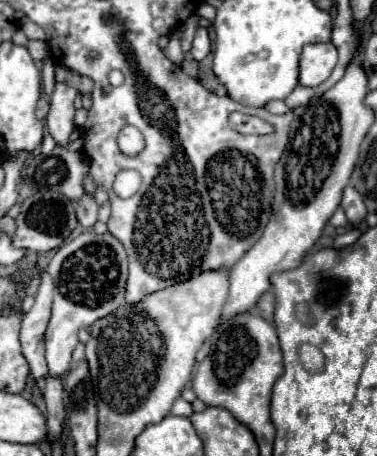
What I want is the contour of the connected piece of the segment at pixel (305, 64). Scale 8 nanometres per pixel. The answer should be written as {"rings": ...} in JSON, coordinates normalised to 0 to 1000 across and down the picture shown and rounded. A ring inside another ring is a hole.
{"rings":[[[881,92],[806,101],[796,123],[796,189],[812,189],[812,193],[849,189],[886,154],[891,132],[897,132],[897,118]]]}

